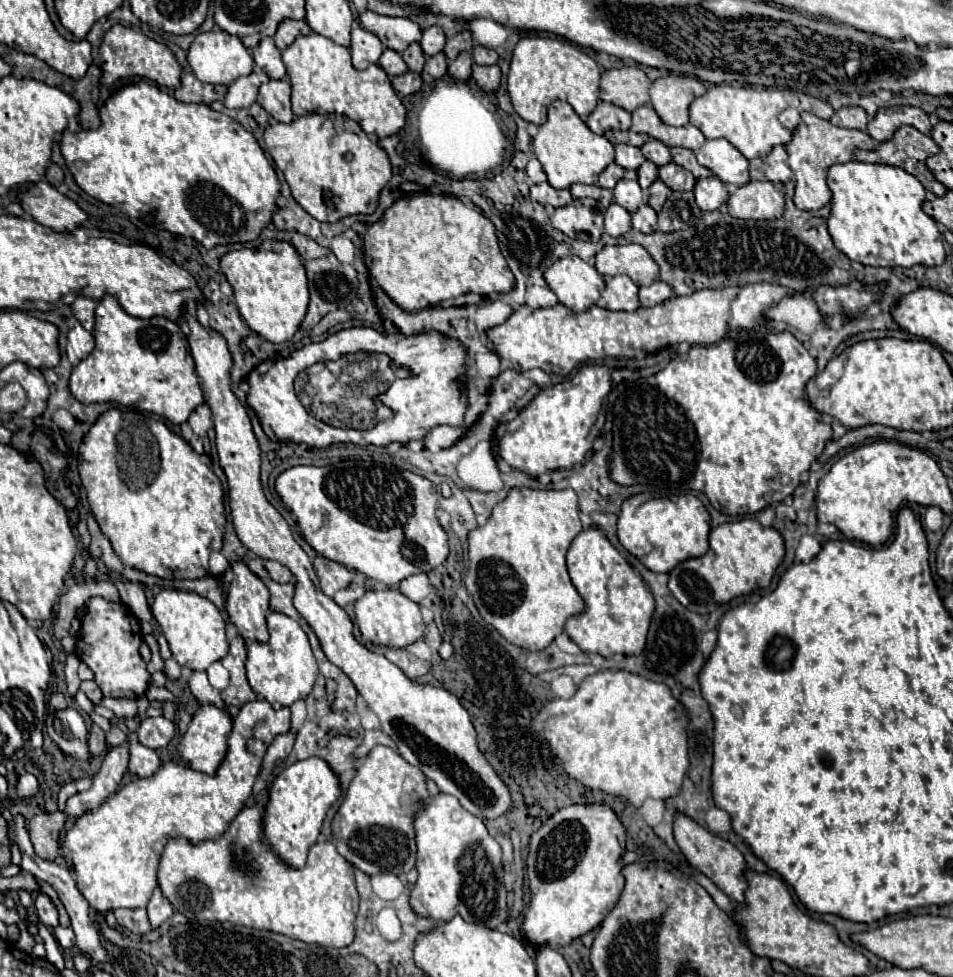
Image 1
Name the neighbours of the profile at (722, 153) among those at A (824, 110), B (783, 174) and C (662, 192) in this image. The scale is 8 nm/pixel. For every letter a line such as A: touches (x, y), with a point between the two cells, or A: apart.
A: touches (730, 143)
B: touches (748, 169)
C: apart

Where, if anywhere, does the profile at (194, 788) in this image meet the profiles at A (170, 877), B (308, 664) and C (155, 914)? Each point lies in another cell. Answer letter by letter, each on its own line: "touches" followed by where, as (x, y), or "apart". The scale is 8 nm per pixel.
A: touches (193, 842)
B: touches (271, 705)
C: touches (150, 896)

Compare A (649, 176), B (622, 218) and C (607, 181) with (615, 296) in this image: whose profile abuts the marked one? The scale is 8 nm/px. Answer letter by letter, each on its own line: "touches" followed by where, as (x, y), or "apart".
A: apart
B: apart
C: apart

